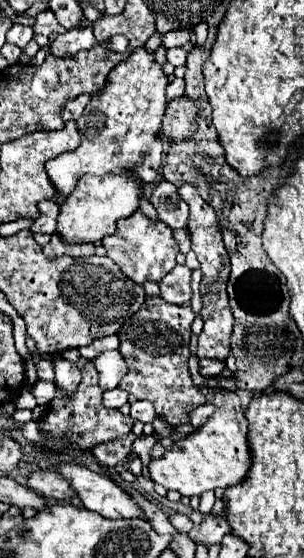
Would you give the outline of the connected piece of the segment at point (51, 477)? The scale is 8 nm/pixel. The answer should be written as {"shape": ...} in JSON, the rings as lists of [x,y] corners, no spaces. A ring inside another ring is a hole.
{"shape":[[[51,471],[31,473],[27,477],[27,487],[31,491],[37,491],[41,497],[45,497],[51,503],[55,503],[55,501],[69,501],[75,495],[75,491],[69,487],[69,483],[59,479],[59,475],[51,473]]]}

